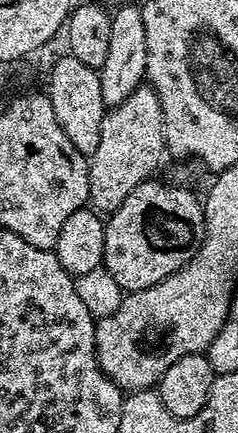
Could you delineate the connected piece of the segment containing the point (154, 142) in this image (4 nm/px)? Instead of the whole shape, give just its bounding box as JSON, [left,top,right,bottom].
[88,83,166,215]

